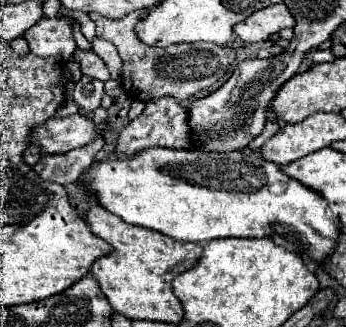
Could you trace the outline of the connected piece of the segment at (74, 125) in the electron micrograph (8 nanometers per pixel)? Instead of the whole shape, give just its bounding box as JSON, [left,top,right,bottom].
[32,113,98,155]

